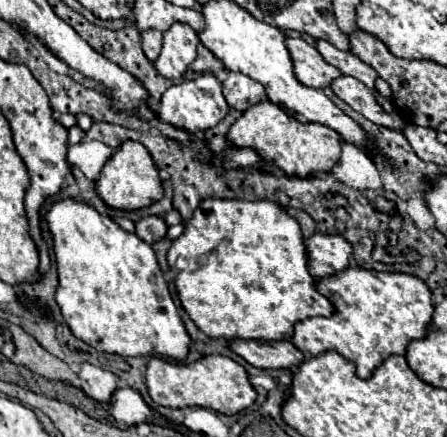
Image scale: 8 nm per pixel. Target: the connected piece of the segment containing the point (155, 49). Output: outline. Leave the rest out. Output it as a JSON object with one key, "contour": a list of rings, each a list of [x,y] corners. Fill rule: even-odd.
{"contour":[[[142,31],[142,49],[144,49],[144,55],[154,63],[160,55],[160,49],[162,49],[162,33],[160,31]]]}

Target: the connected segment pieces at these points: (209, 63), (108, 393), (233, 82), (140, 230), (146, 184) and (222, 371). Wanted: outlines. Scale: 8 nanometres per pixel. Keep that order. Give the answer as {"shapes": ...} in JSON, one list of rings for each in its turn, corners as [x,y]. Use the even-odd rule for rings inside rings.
{"shapes":[[[[202,43],[198,45],[198,57],[192,63],[192,71],[194,73],[214,73],[218,75],[220,71],[224,71],[224,63],[220,63],[220,59],[216,59]]],[[[82,363],[78,377],[82,379],[82,391],[96,399],[98,403],[108,405],[114,391],[120,387],[120,377],[108,369],[94,367],[90,363]]],[[[228,73],[222,87],[226,103],[238,111],[246,111],[248,107],[268,99],[264,87],[258,81],[246,77],[244,73]]],[[[144,217],[136,223],[136,235],[146,243],[156,243],[166,237],[168,225],[162,217]]],[[[124,141],[116,149],[116,153],[104,165],[100,179],[96,181],[96,191],[108,207],[120,209],[120,211],[144,209],[144,207],[160,201],[164,195],[162,181],[158,177],[158,171],[156,171],[152,157],[148,155],[148,149],[136,141]]],[[[208,355],[190,365],[170,363],[162,357],[152,357],[146,371],[146,385],[156,405],[174,409],[206,407],[224,415],[236,415],[256,401],[256,391],[250,385],[246,369],[226,355]]]]}

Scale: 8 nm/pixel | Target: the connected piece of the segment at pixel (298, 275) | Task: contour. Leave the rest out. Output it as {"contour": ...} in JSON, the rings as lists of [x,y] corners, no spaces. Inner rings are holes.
{"contour":[[[208,199],[208,203],[202,203],[196,209],[196,215],[186,223],[186,231],[174,241],[174,245],[168,251],[168,263],[170,267],[175,267],[178,261],[188,263],[188,267],[184,271],[178,273],[176,277],[176,289],[178,289],[178,297],[182,301],[182,307],[188,311],[190,319],[198,325],[200,331],[204,331],[208,337],[212,339],[226,339],[226,341],[234,341],[234,339],[262,339],[262,341],[282,341],[284,337],[292,337],[294,333],[294,325],[298,321],[322,315],[322,317],[332,317],[336,313],[334,305],[316,291],[316,283],[314,277],[308,273],[308,251],[304,245],[304,237],[300,231],[300,225],[294,217],[290,217],[280,205],[276,205],[274,201],[238,201],[238,199]]]}

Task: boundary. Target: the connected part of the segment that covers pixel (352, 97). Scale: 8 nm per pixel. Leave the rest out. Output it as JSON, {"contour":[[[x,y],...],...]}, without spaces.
{"contour":[[[342,75],[330,87],[342,101],[346,101],[354,111],[362,113],[372,123],[384,125],[384,127],[390,127],[390,129],[396,129],[396,131],[404,129],[404,121],[400,119],[400,115],[398,113],[386,113],[378,105],[374,91],[370,87],[366,87],[362,81],[358,81],[356,77]]]}

